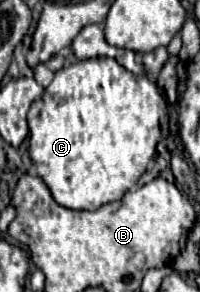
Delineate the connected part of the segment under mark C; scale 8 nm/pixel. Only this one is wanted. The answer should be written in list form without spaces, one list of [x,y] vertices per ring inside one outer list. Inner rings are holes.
[[[94,57],[94,59],[84,59],[72,65],[62,67],[60,71],[56,71],[52,83],[44,89],[44,95],[32,103],[30,111],[28,111],[28,127],[30,127],[30,157],[38,169],[38,177],[42,177],[42,181],[48,185],[52,197],[56,203],[60,203],[66,209],[82,209],[82,211],[96,211],[98,207],[118,201],[128,189],[132,189],[136,185],[136,181],[144,175],[150,159],[156,155],[156,145],[161,141],[161,125],[160,118],[166,114],[166,99],[162,95],[162,91],[158,89],[156,83],[152,83],[148,77],[144,75],[134,75],[130,71],[126,71],[122,65],[118,65],[114,59],[108,57]]]

